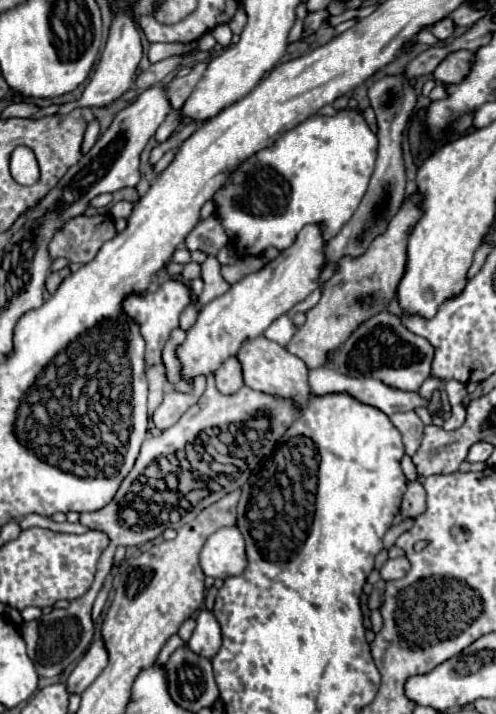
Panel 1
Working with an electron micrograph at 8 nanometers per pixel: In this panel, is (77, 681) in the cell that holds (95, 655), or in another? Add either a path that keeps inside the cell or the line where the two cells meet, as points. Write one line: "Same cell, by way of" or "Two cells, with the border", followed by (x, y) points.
Same cell, by way of (85, 667)

